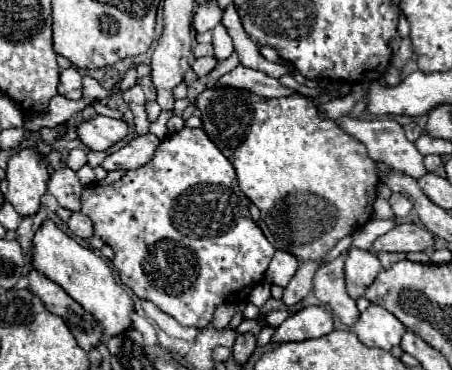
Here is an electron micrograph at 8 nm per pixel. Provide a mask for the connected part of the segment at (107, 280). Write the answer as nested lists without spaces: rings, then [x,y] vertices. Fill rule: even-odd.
[[[43,221],[33,237],[33,251],[31,251],[33,269],[45,275],[47,279],[61,285],[69,297],[73,297],[85,311],[89,311],[101,325],[105,337],[119,335],[131,327],[131,313],[133,313],[133,299],[127,291],[117,283],[113,269],[105,257],[97,251],[79,245],[73,237],[63,233],[53,221]]]

